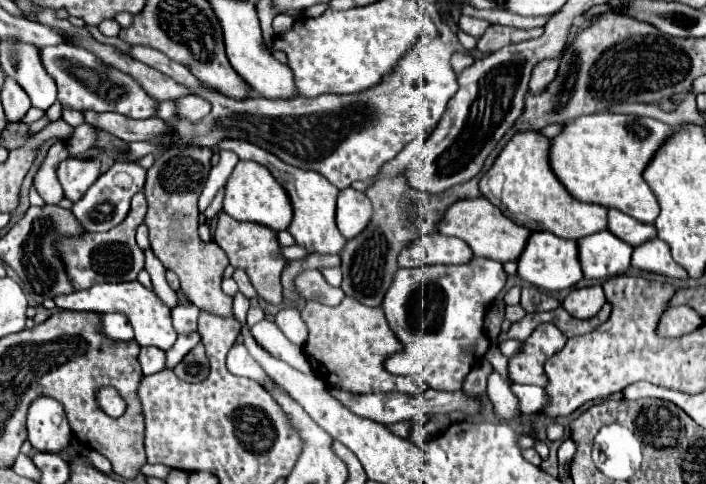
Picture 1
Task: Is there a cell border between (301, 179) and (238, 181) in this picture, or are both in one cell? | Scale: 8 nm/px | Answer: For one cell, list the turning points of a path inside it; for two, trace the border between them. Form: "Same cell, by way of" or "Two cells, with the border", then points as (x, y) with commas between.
Two cells, with the border (239, 160), (252, 160), (260, 163), (260, 165), (263, 165), (270, 171), (272, 177), (286, 190), (293, 211), (292, 221), (290, 221), (287, 230)

